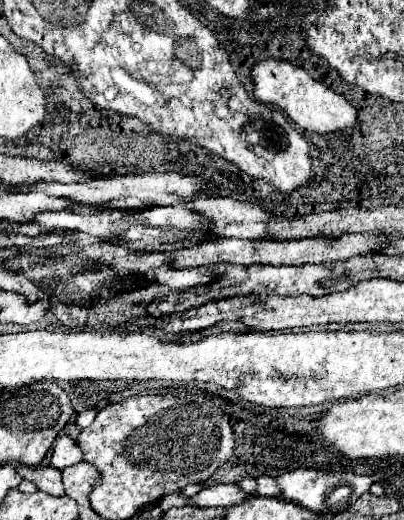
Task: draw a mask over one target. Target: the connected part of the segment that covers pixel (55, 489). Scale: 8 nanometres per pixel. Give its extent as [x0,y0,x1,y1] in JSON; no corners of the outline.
[16,465,64,497]

